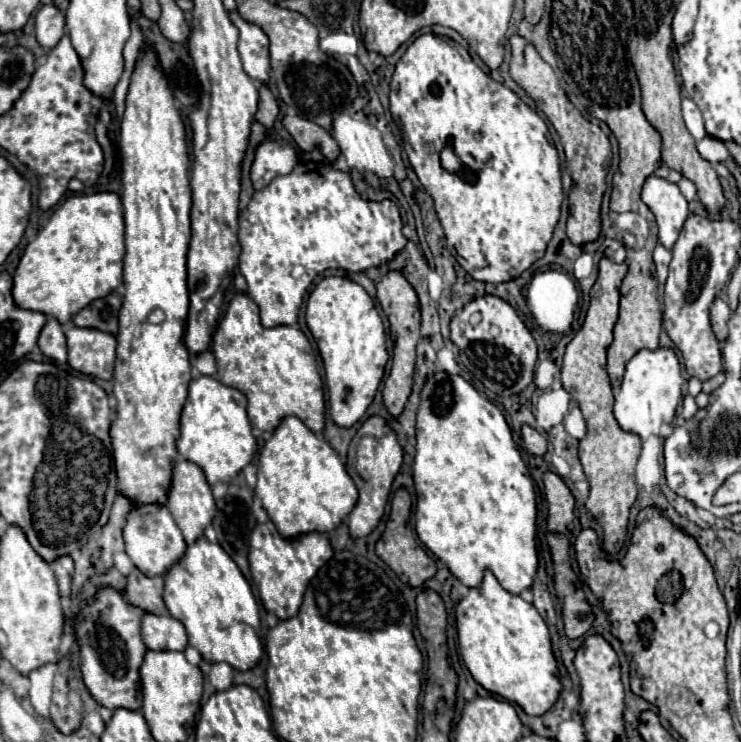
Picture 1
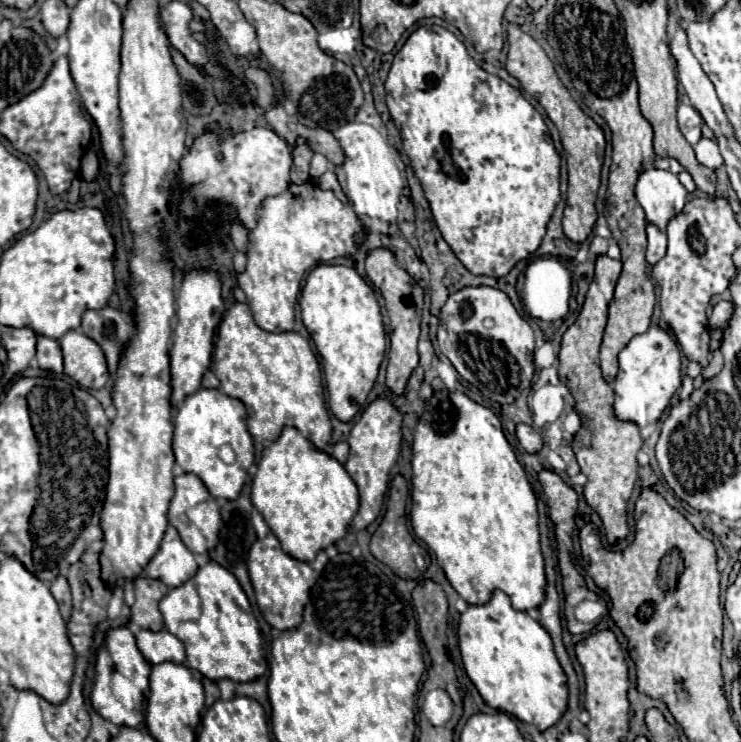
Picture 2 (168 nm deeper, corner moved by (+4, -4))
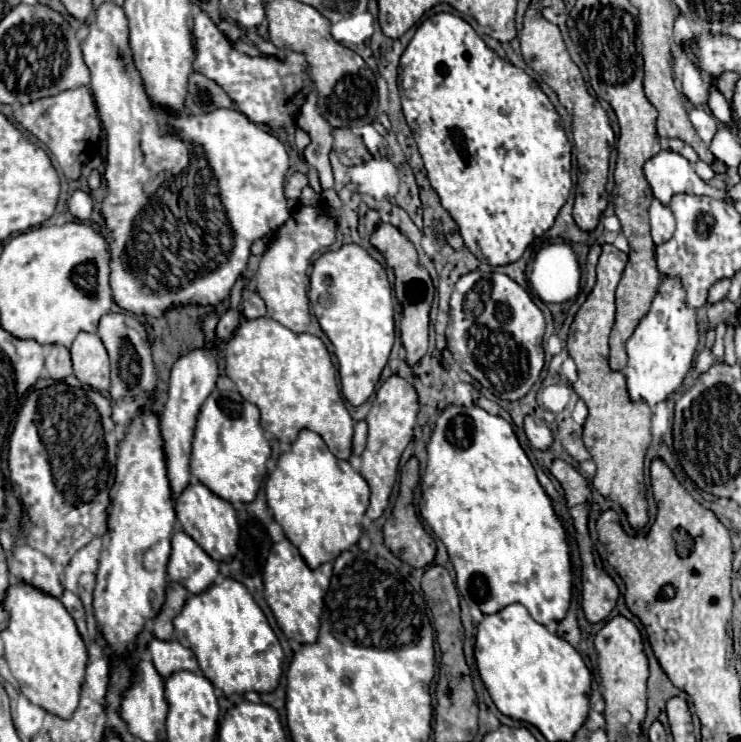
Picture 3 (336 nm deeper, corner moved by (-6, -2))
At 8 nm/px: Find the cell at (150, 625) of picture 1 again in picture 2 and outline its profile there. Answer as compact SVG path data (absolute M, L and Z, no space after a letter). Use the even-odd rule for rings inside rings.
M141 630L137 634L137 648L145 656L145 660L149 660L149 664L159 664L165 660L177 662L177 664L185 662L183 642L165 630L159 630L159 632Z

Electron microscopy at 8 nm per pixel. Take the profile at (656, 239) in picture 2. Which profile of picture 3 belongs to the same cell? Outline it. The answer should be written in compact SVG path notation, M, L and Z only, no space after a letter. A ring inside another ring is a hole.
M653 198L649 206L649 216L651 216L651 236L655 244L667 242L673 232L675 232L675 218L671 214L669 206L663 206L657 198Z

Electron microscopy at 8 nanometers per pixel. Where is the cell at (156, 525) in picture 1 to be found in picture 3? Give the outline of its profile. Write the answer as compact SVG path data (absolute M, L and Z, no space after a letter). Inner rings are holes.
M175 530L167 574L171 580L189 588L191 594L199 594L199 590L207 590L207 586L217 580L219 564L209 558L191 536L183 530Z

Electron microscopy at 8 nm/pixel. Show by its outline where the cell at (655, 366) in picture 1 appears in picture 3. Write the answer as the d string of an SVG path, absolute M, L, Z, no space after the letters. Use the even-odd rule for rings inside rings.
M663 276L657 288L657 294L651 302L649 312L641 318L639 326L627 340L629 362L623 368L627 378L627 388L633 400L645 400L655 406L661 400L667 400L683 382L687 372L693 366L695 350L699 344L697 316L695 310L687 306L685 290L679 278Z

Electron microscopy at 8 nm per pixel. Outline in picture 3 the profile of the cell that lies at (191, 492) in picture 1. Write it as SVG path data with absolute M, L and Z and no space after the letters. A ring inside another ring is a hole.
M193 480L189 484L189 488L183 490L183 494L179 494L175 514L177 514L177 520L183 526L183 530L213 560L217 560L217 562L231 562L233 560L233 556L237 554L237 540L239 540L239 516L237 516L235 508L227 500L215 496L201 482Z

